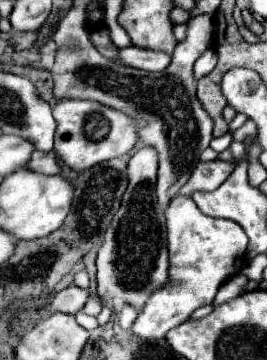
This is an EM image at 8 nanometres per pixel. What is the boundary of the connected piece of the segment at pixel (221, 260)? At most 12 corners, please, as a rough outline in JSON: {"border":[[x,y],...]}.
{"border":[[199,162],[165,212],[169,280],[131,330],[163,338],[243,268],[247,236],[203,214],[231,162]]}

